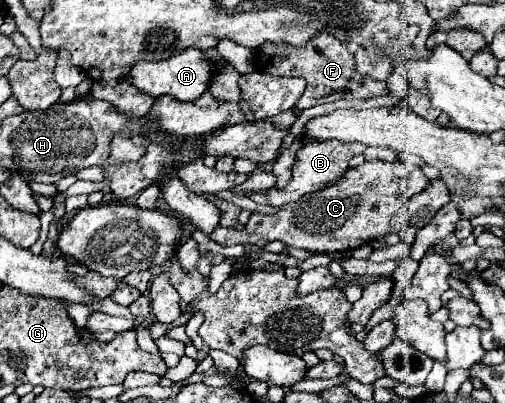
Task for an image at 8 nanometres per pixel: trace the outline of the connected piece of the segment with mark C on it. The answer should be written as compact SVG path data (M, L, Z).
M365 161L363 165L349 169L337 183L301 197L279 209L275 215L253 213L243 231L217 227L211 235L215 243L237 245L253 243L263 247L269 241L283 241L287 247L307 249L311 253L339 253L353 251L365 243L389 235L389 219L401 209L413 195L425 191L429 185L427 177L417 165L395 161Z

